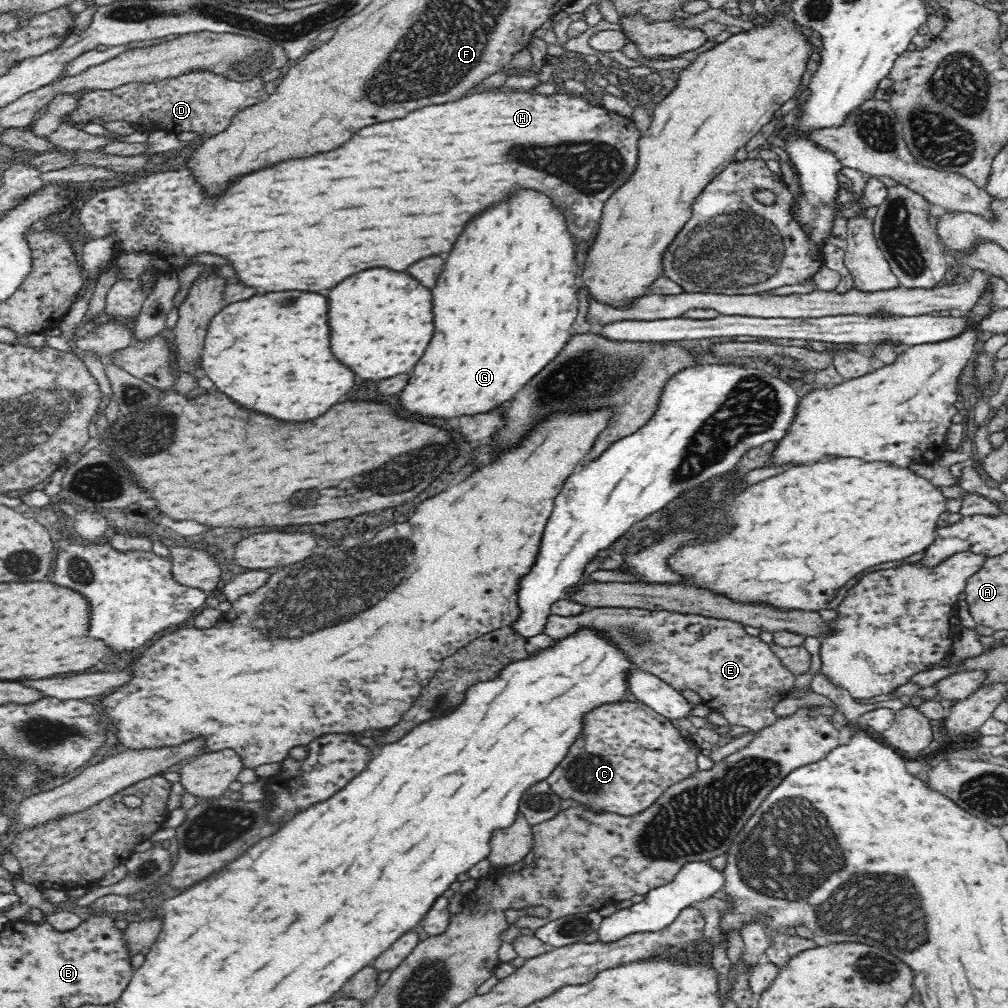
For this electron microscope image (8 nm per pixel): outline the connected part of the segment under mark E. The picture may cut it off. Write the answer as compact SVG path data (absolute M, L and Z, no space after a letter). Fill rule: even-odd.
M589 608L576 616L551 614L543 633L558 640L570 636L582 627L600 630L604 637L614 640L616 647L632 661L635 668L660 678L679 692L690 689L698 693L703 698L702 703L711 711L722 714L730 726L740 726L745 730L759 731L772 726L778 718L774 714L774 707L788 696L796 682L796 675L780 662L769 644L758 636L748 635L744 631L745 625L740 622L698 614L676 614L638 608Z

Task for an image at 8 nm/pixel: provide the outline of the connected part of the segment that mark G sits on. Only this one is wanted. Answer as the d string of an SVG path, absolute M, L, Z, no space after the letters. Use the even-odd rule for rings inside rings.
M516 190L516 194L510 200L514 200L514 202L504 200L500 204L494 204L488 210L484 210L484 214L478 214L476 218L472 218L472 222L468 222L468 226L462 230L460 238L456 240L456 246L448 254L448 258L444 262L444 270L442 270L436 286L432 288L436 332L434 332L432 342L428 344L428 350L416 364L416 368L408 380L408 386L400 394L402 408L408 414L414 414L416 418L456 418L456 416L464 416L464 414L479 415L491 411L496 406L504 404L506 400L510 400L524 386L524 382L532 380L546 364L550 364L560 354L564 344L570 340L570 326L574 324L574 318L578 314L578 296L576 296L578 266L576 266L576 246L574 246L572 234L568 234L566 218L560 210L556 210L552 206L552 200L548 196L544 196L536 190Z

